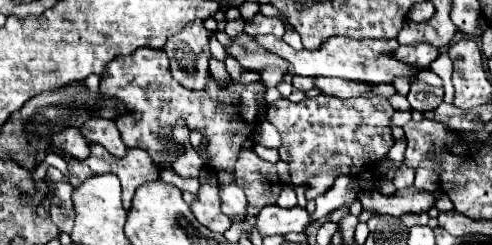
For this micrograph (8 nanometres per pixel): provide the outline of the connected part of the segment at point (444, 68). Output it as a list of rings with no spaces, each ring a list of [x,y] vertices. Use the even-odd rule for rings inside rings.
[[[442,53],[437,60],[430,64],[430,70],[437,74],[443,81],[444,97],[443,101],[452,104],[455,90],[452,84],[453,62],[447,53]]]

